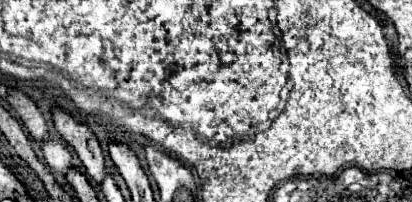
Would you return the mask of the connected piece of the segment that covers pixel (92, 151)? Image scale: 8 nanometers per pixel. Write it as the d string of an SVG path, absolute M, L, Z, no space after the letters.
M54 108L52 110L52 120L54 120L54 126L60 132L60 136L70 146L74 146L76 154L80 156L80 160L86 166L86 170L92 176L92 180L96 180L100 184L102 178L106 176L106 168L104 168L102 148L98 144L98 138L94 136L94 132L86 124L74 120L62 108Z

